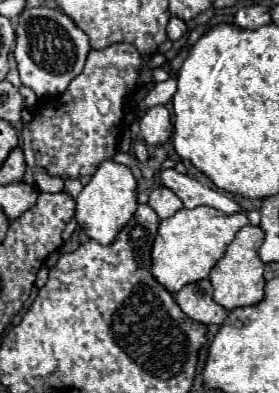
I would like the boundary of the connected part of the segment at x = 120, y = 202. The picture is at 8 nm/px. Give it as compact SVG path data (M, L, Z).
M107 160L107 162L101 162L91 182L81 190L77 198L75 218L89 238L97 240L99 244L111 244L115 236L119 234L119 230L131 220L137 206L139 206L137 204L137 180L133 172L123 164Z

